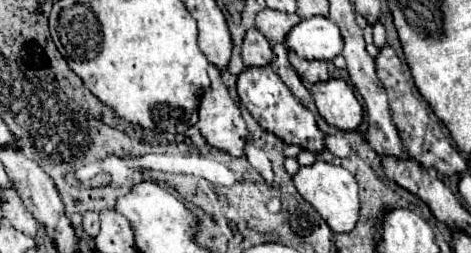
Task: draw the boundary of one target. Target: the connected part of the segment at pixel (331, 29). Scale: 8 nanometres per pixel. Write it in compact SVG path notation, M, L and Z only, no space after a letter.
M313 16L293 26L287 46L305 60L333 60L343 50L343 36L335 22L325 16Z

